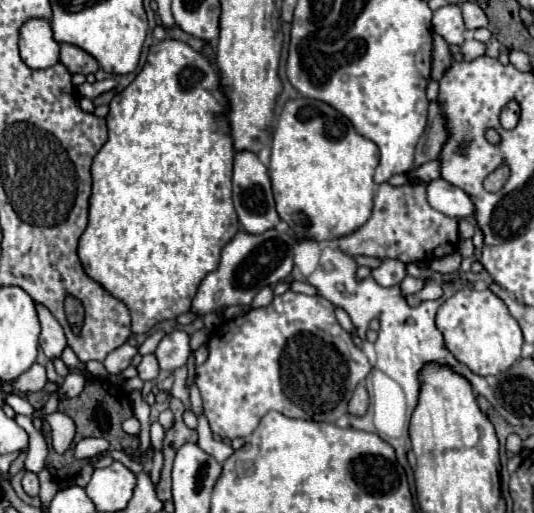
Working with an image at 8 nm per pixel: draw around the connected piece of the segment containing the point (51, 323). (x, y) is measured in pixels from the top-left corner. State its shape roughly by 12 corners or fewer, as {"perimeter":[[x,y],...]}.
{"perimeter":[[37,304],[39,346],[47,358],[67,348],[63,328],[47,308]]}

